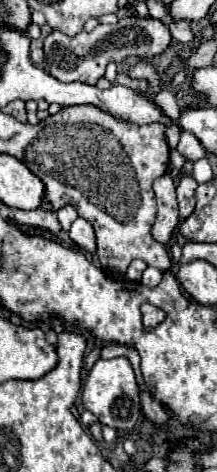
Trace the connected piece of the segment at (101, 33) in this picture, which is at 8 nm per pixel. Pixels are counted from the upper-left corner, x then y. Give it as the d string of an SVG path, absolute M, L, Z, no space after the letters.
M124 18L116 24L100 24L92 32L80 32L74 38L54 30L44 38L44 56L48 72L60 80L60 82L86 82L96 84L98 78L104 76L106 64L110 60L120 62L126 56L138 56L138 58L152 58L160 54L168 44L172 42L168 28L160 24L160 20L140 20L140 18Z

